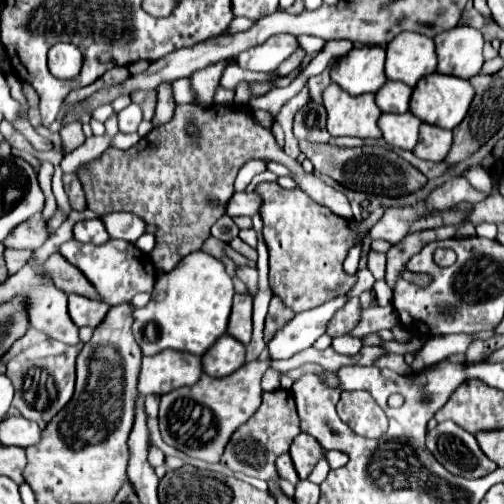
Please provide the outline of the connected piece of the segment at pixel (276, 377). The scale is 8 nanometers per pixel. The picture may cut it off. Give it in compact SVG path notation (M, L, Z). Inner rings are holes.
M266 369L264 377L262 377L262 389L264 391L276 391L280 387L280 371L276 369Z

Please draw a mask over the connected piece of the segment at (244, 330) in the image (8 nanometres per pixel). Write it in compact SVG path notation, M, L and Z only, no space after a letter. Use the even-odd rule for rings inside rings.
M234 295L228 335L232 335L244 345L250 343L250 335L252 335L252 297L250 295Z

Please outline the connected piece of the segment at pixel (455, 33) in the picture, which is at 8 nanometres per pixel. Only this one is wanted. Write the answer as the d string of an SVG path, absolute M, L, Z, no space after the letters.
M458 25L436 35L434 45L440 73L454 75L460 79L470 79L480 73L484 63L484 37L478 29L470 25Z

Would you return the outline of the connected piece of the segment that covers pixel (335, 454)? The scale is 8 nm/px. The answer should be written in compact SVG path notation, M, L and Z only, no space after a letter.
M326 451L324 457L326 457L330 469L338 469L348 463L348 457L346 457L342 451Z

